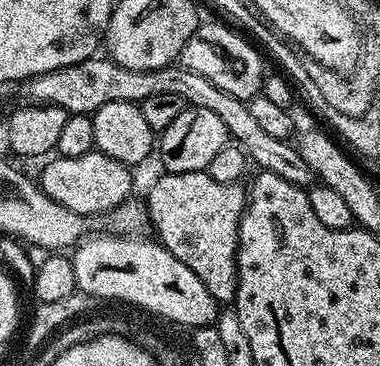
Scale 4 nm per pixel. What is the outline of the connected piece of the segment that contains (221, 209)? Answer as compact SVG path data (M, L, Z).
M207 171L173 172L163 177L147 192L145 207L150 223L155 223L158 243L185 262L209 290L216 302L234 301L235 254L239 251L239 223L249 199L242 183L213 182Z

